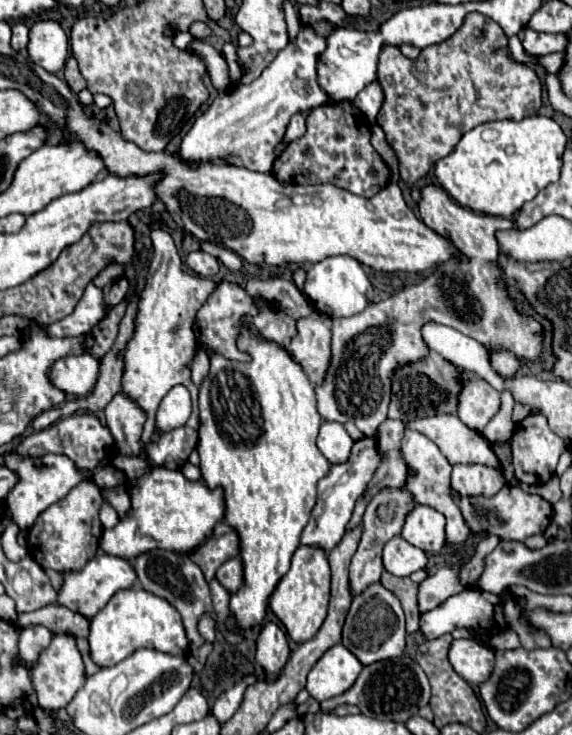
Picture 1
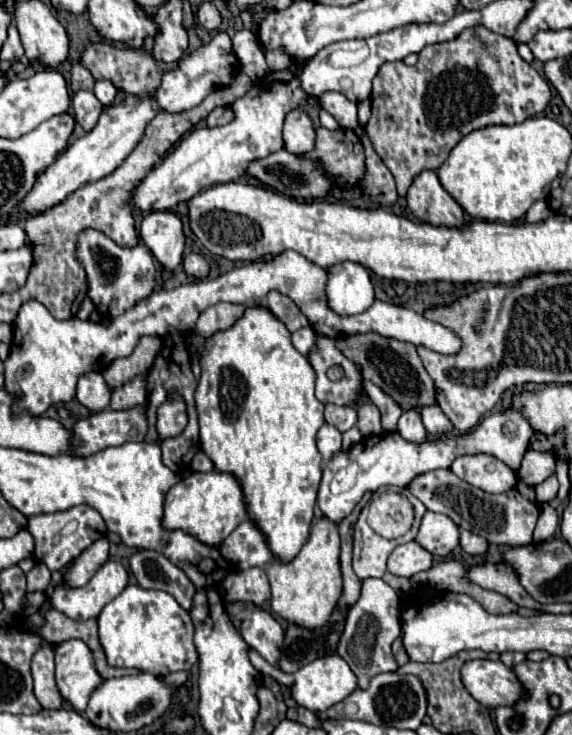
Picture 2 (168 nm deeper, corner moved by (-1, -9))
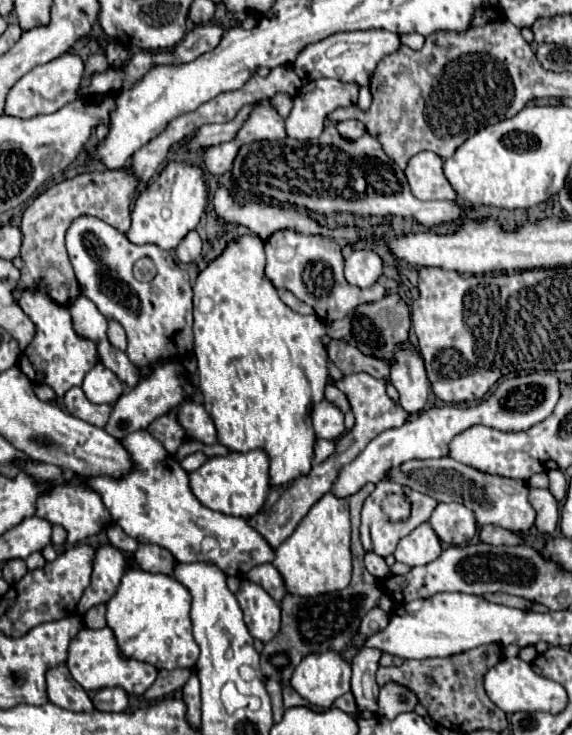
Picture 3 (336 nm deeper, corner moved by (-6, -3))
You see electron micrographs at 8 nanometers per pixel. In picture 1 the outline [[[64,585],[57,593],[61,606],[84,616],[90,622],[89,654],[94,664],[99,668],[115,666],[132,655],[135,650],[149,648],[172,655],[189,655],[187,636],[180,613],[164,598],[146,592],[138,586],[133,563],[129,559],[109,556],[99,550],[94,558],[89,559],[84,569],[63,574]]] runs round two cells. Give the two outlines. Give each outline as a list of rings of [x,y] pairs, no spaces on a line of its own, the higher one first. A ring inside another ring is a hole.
[[[99,550],[94,558],[89,559],[84,569],[63,574],[64,585],[57,593],[58,601],[61,606],[72,610],[88,619],[94,618],[108,602],[114,597],[114,594],[121,590],[130,590],[138,586],[136,572],[133,563],[129,559],[117,556],[109,556]]]
[[[139,586],[114,594],[110,602],[89,622],[89,654],[99,668],[115,666],[140,648],[172,655],[189,655],[180,613],[164,598],[150,594]]]

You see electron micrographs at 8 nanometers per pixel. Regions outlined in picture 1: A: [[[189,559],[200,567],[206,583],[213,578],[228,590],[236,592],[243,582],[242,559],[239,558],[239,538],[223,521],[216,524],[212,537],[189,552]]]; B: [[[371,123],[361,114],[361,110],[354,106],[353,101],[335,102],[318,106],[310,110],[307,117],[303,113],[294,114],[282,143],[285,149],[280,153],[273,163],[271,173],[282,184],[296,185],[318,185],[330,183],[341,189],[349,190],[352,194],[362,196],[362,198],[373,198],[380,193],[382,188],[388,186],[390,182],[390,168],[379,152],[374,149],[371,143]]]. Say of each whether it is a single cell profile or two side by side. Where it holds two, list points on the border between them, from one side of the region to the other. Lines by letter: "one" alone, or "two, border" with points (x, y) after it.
A: two, border (238, 556), (229, 557), (224, 561), (215, 570), (215, 576)
B: two, border (305, 117), (306, 128), (303, 134), (285, 145)

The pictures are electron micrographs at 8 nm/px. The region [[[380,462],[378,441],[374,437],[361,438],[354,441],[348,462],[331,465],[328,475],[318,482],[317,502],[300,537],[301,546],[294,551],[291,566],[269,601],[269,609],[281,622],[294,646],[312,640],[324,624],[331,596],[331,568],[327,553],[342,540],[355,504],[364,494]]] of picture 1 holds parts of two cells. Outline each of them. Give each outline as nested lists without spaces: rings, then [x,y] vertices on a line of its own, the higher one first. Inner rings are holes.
[[[374,437],[354,441],[348,462],[331,465],[328,475],[318,482],[317,502],[300,537],[300,545],[321,548],[326,553],[338,546],[352,519],[355,504],[364,494],[380,462],[378,441]]]
[[[301,545],[292,555],[291,566],[270,596],[269,609],[281,622],[290,642],[297,646],[316,636],[327,617],[331,596],[331,568],[326,551]]]

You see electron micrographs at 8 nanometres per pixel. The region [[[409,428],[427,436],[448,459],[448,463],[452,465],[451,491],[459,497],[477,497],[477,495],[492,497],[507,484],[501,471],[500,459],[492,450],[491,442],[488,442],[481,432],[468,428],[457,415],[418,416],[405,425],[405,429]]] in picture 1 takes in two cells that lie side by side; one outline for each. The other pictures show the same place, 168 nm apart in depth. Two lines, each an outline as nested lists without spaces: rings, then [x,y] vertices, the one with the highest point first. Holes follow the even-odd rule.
[[[441,414],[431,417],[418,416],[417,419],[405,425],[405,429],[409,428],[414,431],[420,431],[420,433],[427,436],[430,441],[434,442],[443,456],[448,459],[448,463],[450,463],[452,467],[454,467],[455,464],[481,464],[501,471],[500,459],[496,457],[494,450],[492,450],[491,442],[488,442],[481,432],[468,428],[457,415]]]
[[[455,464],[451,471],[451,491],[461,498],[497,494],[506,485],[503,471],[481,464]]]

